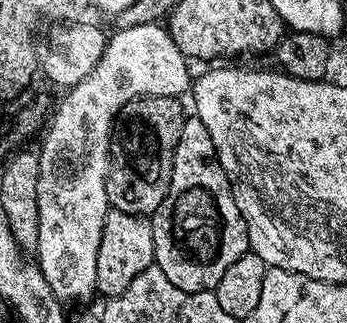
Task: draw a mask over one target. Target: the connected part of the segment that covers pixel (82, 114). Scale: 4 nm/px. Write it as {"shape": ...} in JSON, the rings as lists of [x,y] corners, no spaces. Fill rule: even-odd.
{"shape":[[[143,21],[138,25],[134,25],[128,28],[117,28],[107,38],[106,47],[104,53],[101,55],[100,61],[98,61],[92,70],[83,77],[80,82],[74,84],[73,87],[69,88],[63,95],[64,99],[61,101],[56,115],[51,123],[49,122],[47,131],[48,133],[44,137],[42,147],[39,146],[39,179],[37,180],[37,191],[38,191],[38,217],[39,217],[39,233],[38,243],[35,249],[36,265],[44,273],[45,280],[48,281],[48,285],[53,289],[53,293],[57,298],[64,303],[72,301],[74,303],[86,303],[92,297],[97,296],[98,282],[96,281],[96,256],[99,252],[100,237],[103,236],[104,221],[106,220],[107,213],[110,210],[109,203],[107,201],[107,187],[106,177],[107,169],[109,167],[109,153],[110,153],[110,137],[113,131],[114,121],[116,120],[118,113],[121,111],[125,104],[130,103],[136,98],[142,98],[144,96],[172,96],[174,98],[180,97],[189,92],[192,85],[192,74],[188,66],[190,66],[189,60],[179,49],[179,46],[172,41],[172,37],[169,30],[162,24],[162,26],[156,23],[149,23],[149,21]]]}

